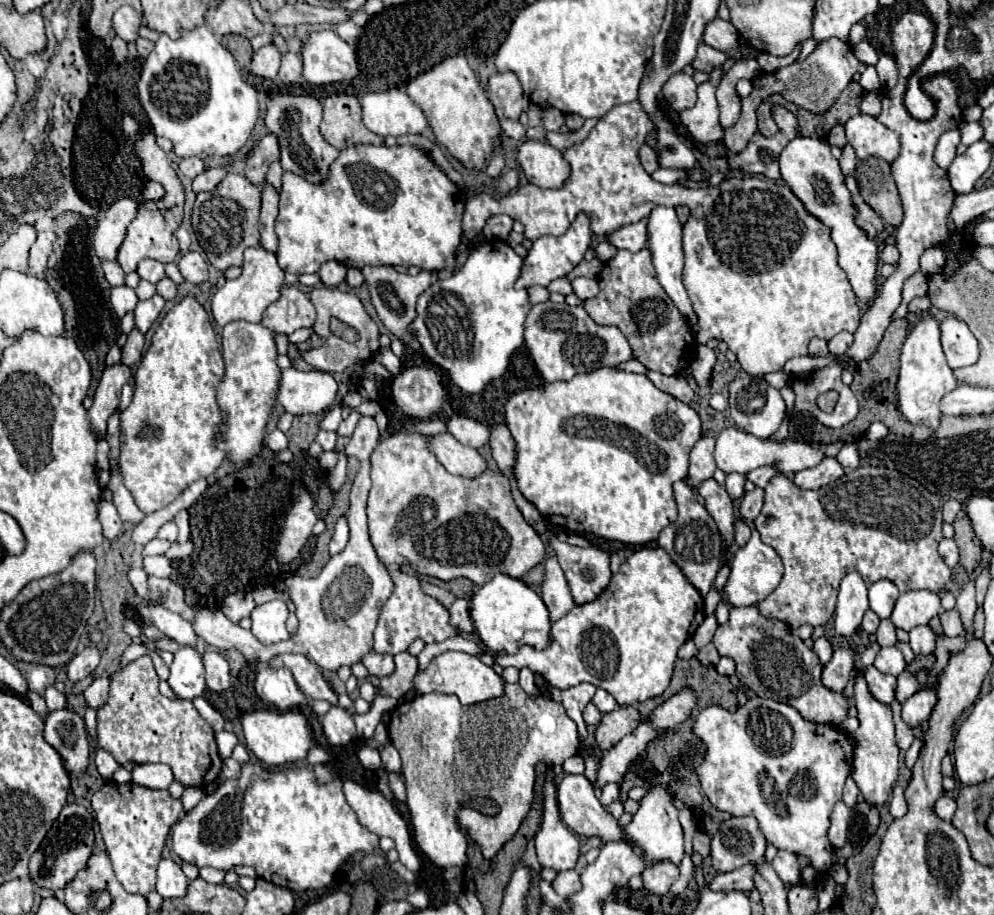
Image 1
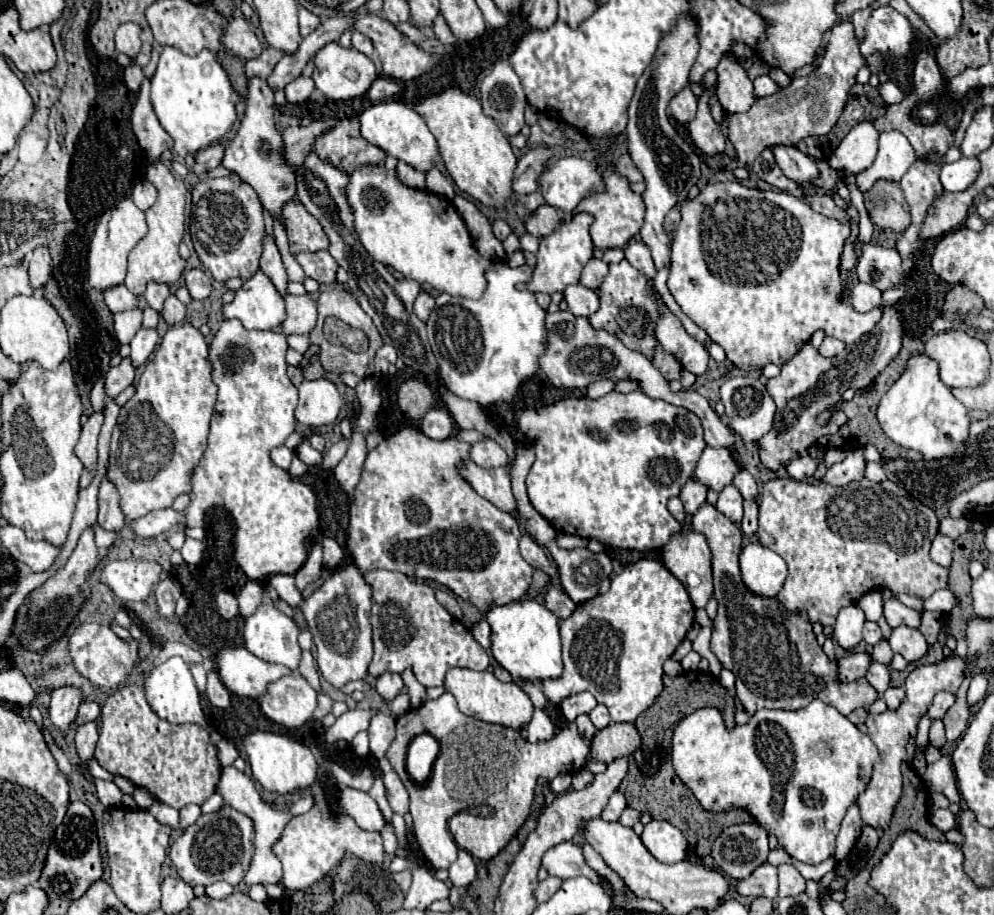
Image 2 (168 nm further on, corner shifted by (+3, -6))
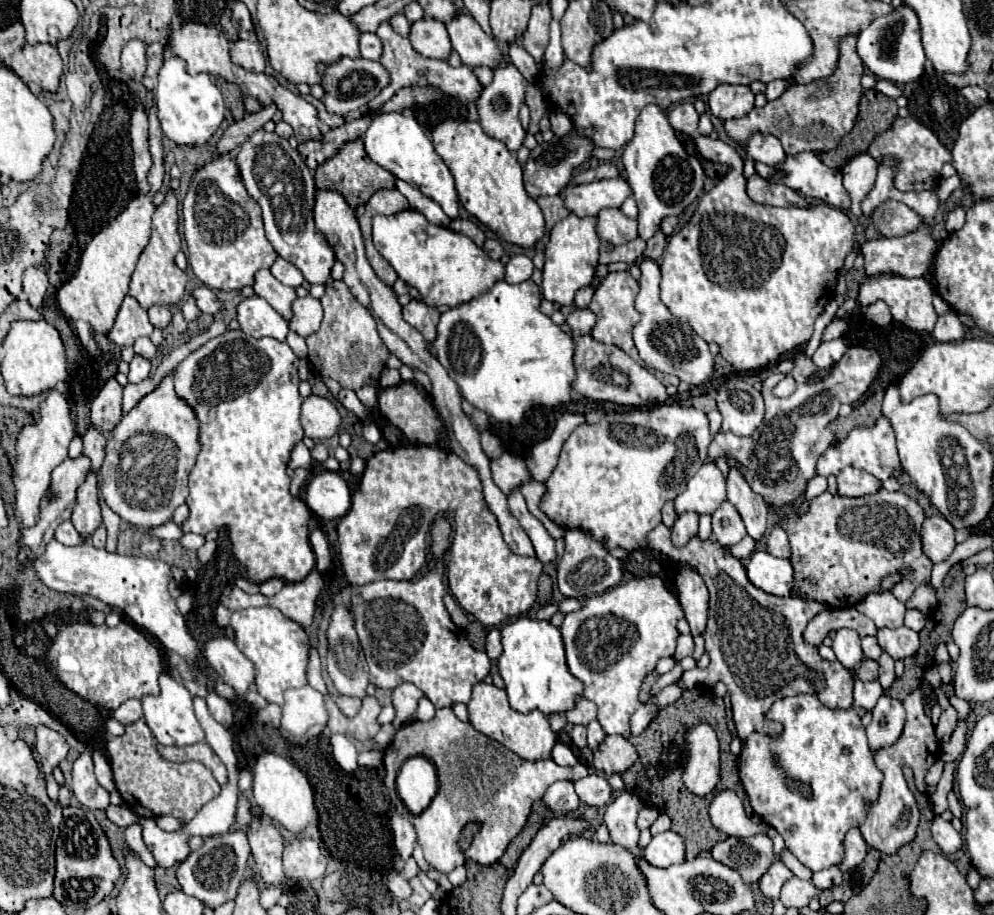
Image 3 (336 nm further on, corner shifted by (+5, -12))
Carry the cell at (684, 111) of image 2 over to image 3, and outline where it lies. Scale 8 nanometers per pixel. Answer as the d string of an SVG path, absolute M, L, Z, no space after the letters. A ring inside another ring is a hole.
M680 102L676 104L674 108L670 108L668 112L668 122L674 130L678 132L684 132L688 136L694 136L696 134L696 128L698 128L698 112L694 110L694 104L692 102Z

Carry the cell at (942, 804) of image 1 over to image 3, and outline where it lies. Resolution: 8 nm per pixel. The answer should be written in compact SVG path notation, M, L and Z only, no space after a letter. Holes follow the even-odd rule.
M940 816L934 818L932 822L932 836L934 842L938 844L938 848L942 850L942 854L954 854L962 848L962 836L954 830L954 826L946 820L942 820Z

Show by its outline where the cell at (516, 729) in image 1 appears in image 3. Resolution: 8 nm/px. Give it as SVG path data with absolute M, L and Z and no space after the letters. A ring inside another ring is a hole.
M450 708L436 710L436 716L430 722L410 722L396 732L394 742L384 754L386 780L394 780L404 760L412 756L424 756L436 766L438 790L432 804L422 814L408 816L408 820L416 828L428 864L444 874L452 872L466 860L486 866L496 863L524 828L532 804L544 796L552 782L566 778L576 782L588 774L582 764L576 764L576 768L562 768L554 760L522 760L506 746L474 730L472 724L460 722ZM470 822L478 822L481 829L469 848L462 852L458 838L462 828Z

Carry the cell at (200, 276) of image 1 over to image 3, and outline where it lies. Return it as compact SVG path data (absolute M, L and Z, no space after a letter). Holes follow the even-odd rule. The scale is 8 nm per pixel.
M200 286L192 292L192 296L198 300L198 308L204 312L204 314L216 314L222 310L222 302L216 298L216 294L206 288L206 286Z

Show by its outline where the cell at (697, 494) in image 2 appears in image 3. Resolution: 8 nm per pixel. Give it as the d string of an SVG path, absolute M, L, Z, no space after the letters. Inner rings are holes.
M694 514L680 516L672 526L672 544L676 548L682 548L688 540L696 536L696 532L698 532L698 516Z

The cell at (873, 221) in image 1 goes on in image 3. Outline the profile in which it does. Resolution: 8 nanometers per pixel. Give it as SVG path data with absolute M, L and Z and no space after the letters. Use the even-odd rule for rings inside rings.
M758 174L748 178L748 196L758 204L768 206L808 206L808 200L802 194L786 188L784 184L772 184Z

